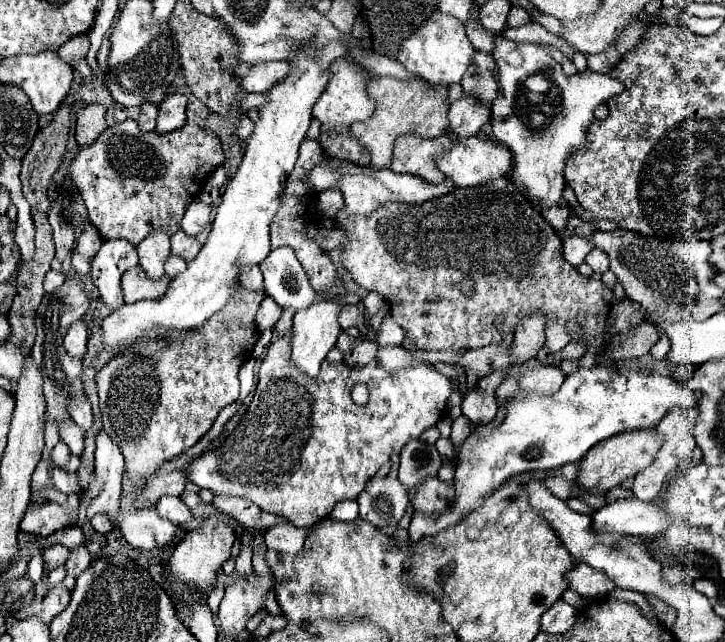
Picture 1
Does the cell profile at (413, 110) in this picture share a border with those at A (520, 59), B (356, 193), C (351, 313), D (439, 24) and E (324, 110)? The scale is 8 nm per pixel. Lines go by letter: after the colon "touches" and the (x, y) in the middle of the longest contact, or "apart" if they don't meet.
A: apart
B: touches (378, 168)
C: apart
D: touches (429, 83)
E: touches (371, 99)

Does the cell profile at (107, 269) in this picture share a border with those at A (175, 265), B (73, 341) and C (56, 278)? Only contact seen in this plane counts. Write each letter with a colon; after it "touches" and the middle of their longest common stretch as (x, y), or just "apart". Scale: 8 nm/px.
A: apart
B: apart
C: apart

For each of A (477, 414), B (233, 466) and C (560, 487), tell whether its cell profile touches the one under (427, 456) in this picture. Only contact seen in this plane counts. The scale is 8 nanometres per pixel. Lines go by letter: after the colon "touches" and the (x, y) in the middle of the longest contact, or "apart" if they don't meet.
A: apart
B: touches (407, 442)
C: apart

